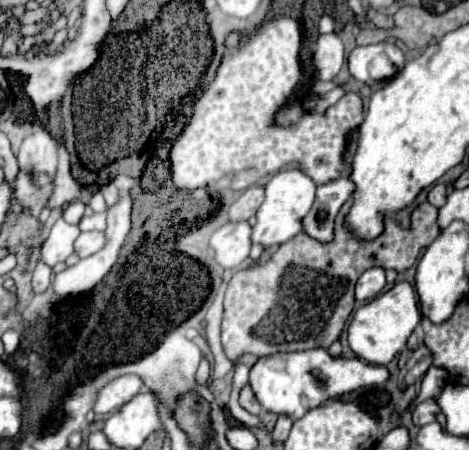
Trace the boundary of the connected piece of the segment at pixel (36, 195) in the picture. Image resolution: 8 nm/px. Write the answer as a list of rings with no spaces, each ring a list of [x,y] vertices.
[[[18,173],[16,197],[22,203],[22,207],[30,211],[34,217],[38,217],[38,213],[44,209],[44,203],[50,197],[50,193],[52,193],[52,179],[48,179],[46,175],[40,177],[40,189],[36,189],[28,175]]]

